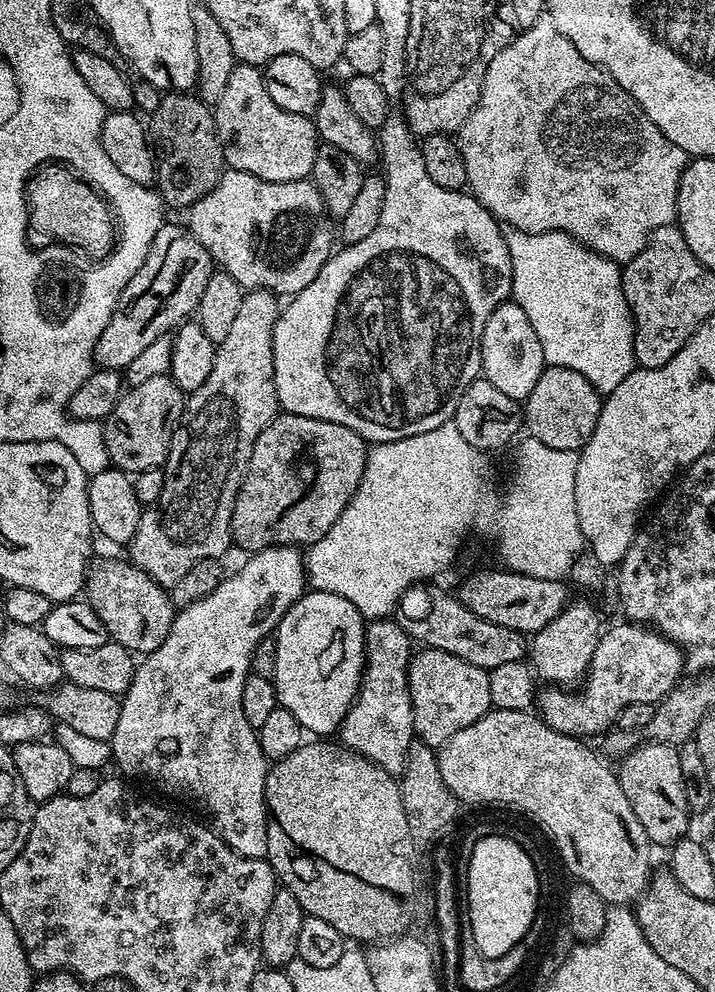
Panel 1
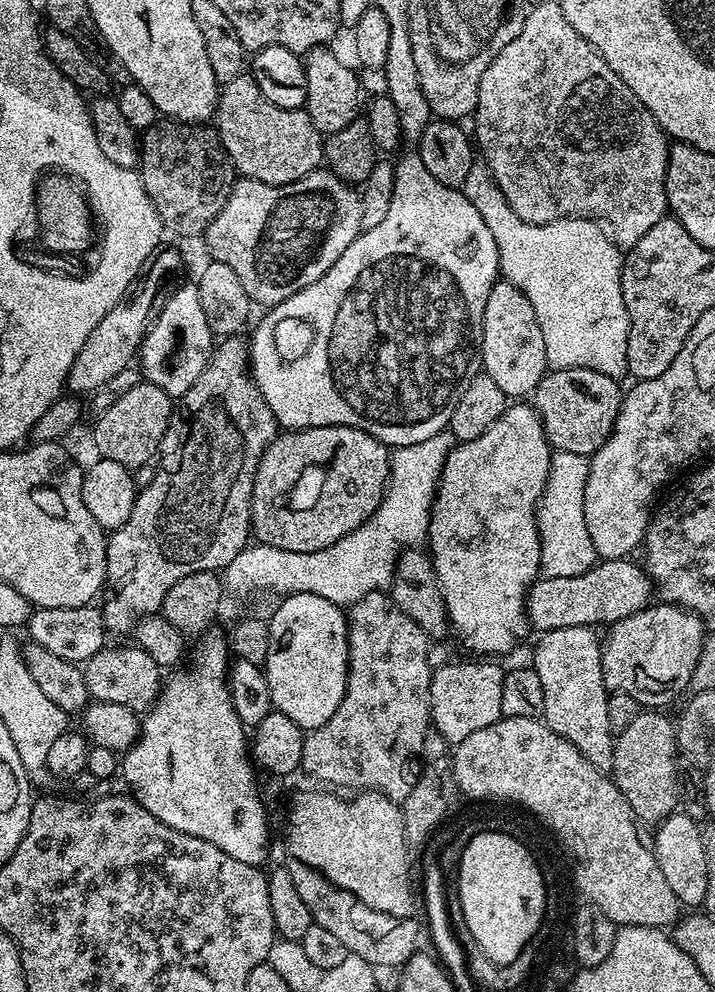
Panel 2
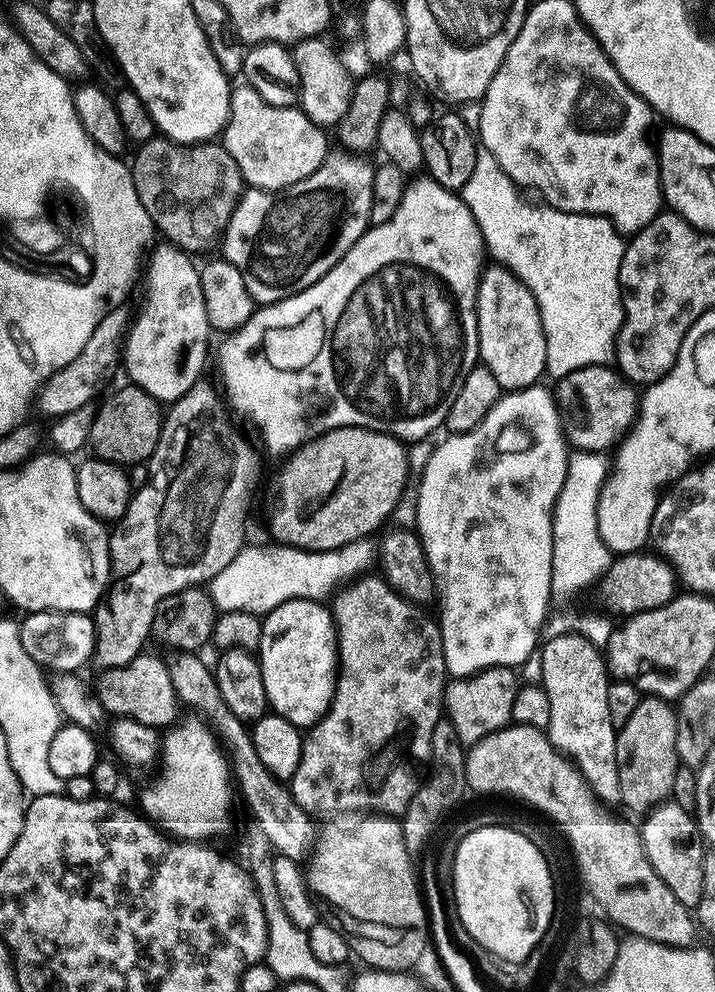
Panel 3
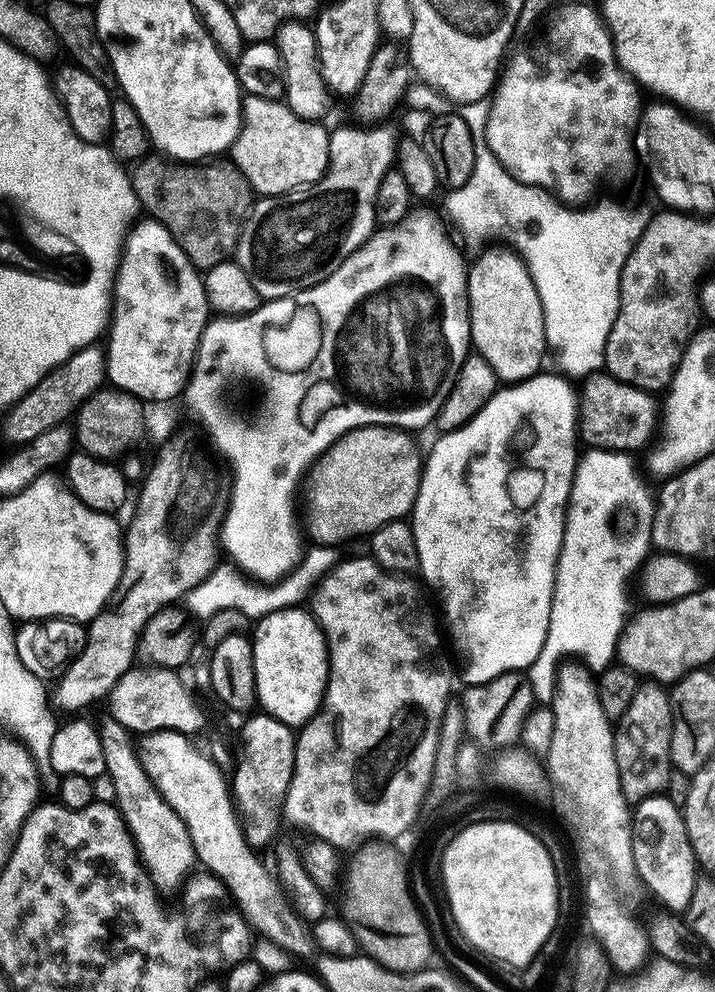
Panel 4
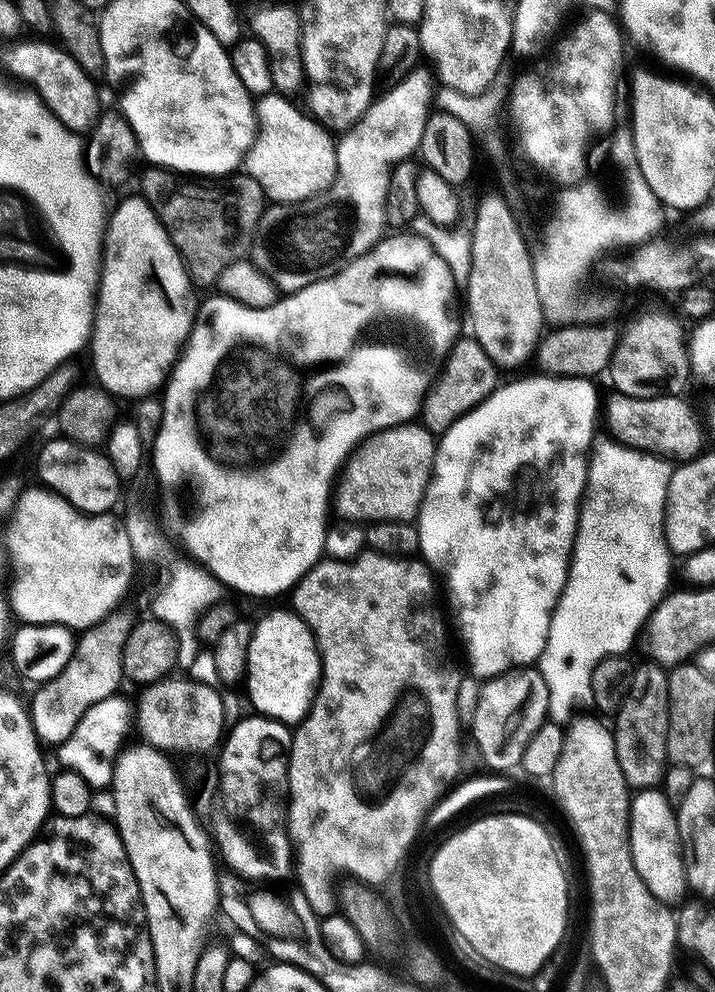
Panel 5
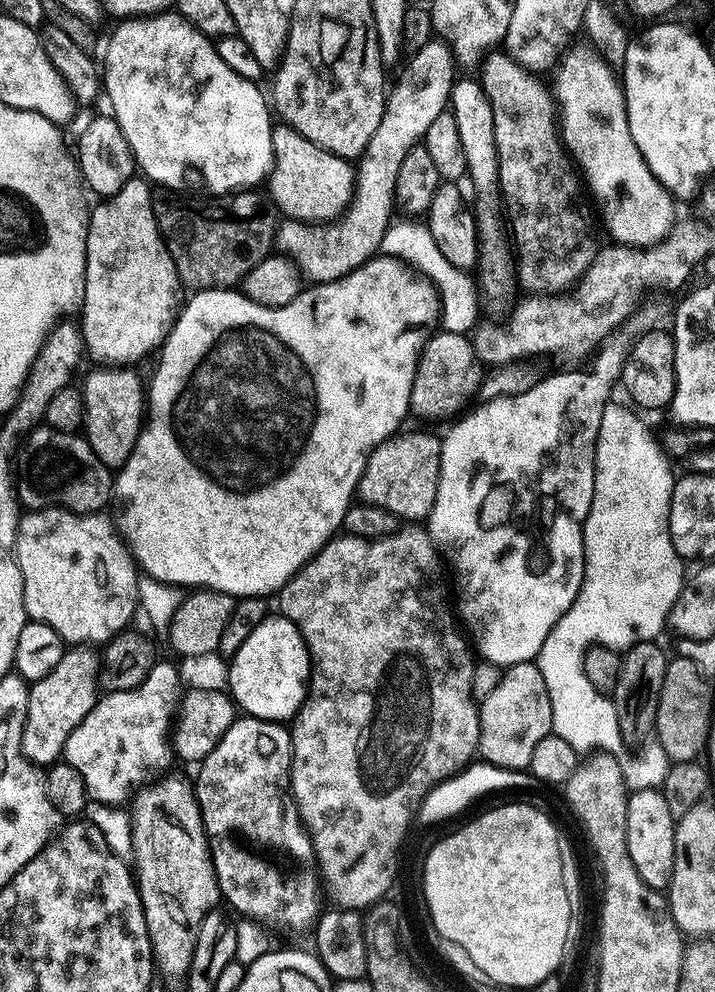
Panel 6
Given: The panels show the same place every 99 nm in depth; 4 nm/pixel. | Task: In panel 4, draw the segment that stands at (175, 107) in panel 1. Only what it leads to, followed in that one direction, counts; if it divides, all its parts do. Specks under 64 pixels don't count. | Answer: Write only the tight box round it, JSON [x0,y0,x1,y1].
[130,154,254,270]

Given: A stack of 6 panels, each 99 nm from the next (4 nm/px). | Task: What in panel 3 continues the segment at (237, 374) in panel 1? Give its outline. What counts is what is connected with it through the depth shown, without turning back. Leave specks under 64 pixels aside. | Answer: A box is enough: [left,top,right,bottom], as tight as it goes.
[94,378,256,669]

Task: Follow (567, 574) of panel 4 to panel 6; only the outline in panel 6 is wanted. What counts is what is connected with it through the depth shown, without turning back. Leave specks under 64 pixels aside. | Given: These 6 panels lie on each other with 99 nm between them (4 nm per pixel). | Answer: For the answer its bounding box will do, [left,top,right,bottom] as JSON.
[534,402,686,754]

